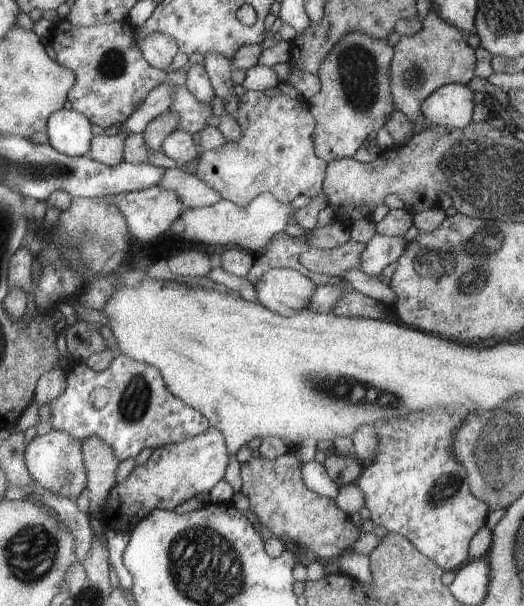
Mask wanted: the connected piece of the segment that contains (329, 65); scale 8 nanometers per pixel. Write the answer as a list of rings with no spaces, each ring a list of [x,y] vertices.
[[[360,32],[346,34],[324,58],[316,74],[320,80],[320,92],[306,100],[310,114],[316,120],[314,152],[320,160],[330,164],[352,158],[370,132],[386,126],[388,116],[396,108],[390,94],[392,58],[394,48]]]

